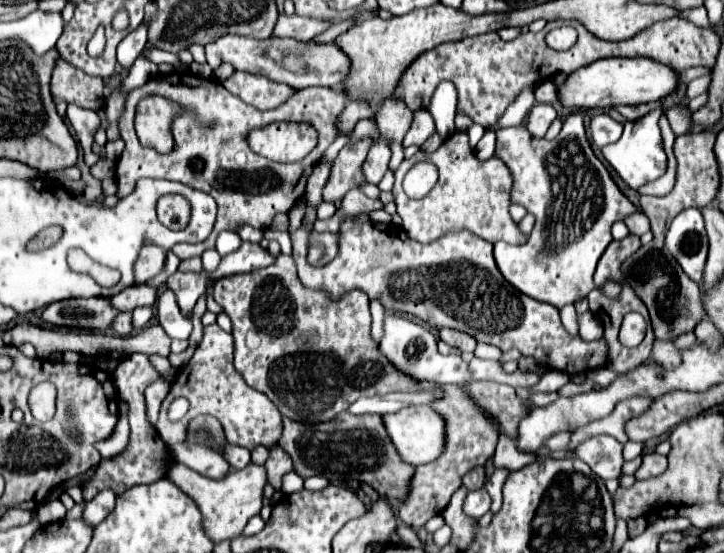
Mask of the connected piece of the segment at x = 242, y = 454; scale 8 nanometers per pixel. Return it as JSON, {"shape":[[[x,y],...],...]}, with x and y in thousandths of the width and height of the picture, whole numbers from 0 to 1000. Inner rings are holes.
{"shape":[[[309,801],[305,821],[325,848],[336,848],[347,837],[347,819],[344,816],[338,816],[333,808],[325,808],[325,805],[316,805],[316,801]]]}

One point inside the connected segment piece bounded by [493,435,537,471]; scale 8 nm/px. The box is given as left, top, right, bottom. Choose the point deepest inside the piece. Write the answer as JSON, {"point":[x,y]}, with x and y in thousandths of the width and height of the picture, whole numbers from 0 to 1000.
{"point":[699,823]}

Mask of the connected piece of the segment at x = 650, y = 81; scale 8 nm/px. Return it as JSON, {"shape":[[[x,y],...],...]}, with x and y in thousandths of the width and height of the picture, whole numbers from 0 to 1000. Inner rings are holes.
{"shape":[[[891,103],[877,107],[827,107],[789,132],[775,157],[769,157],[772,186],[783,197],[833,197],[852,190],[880,190],[910,183],[935,157],[935,132],[913,114]]]}

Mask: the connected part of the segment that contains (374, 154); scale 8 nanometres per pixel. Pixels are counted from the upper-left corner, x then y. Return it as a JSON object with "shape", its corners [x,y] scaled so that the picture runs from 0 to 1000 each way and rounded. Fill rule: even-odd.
{"shape":[[[523,248],[510,277],[507,277],[507,288],[501,295],[501,316],[504,316],[504,327],[521,335],[526,327],[526,320],[532,316],[535,309],[535,298],[537,298],[537,284],[540,284],[540,269],[535,266],[535,259]]]}

